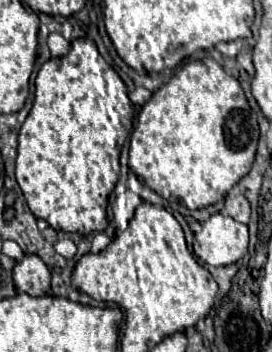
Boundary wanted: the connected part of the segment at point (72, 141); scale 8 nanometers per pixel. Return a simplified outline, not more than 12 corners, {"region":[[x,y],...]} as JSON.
{"region":[[89,38],[47,60],[17,182],[55,230],[107,228],[133,128]]}

